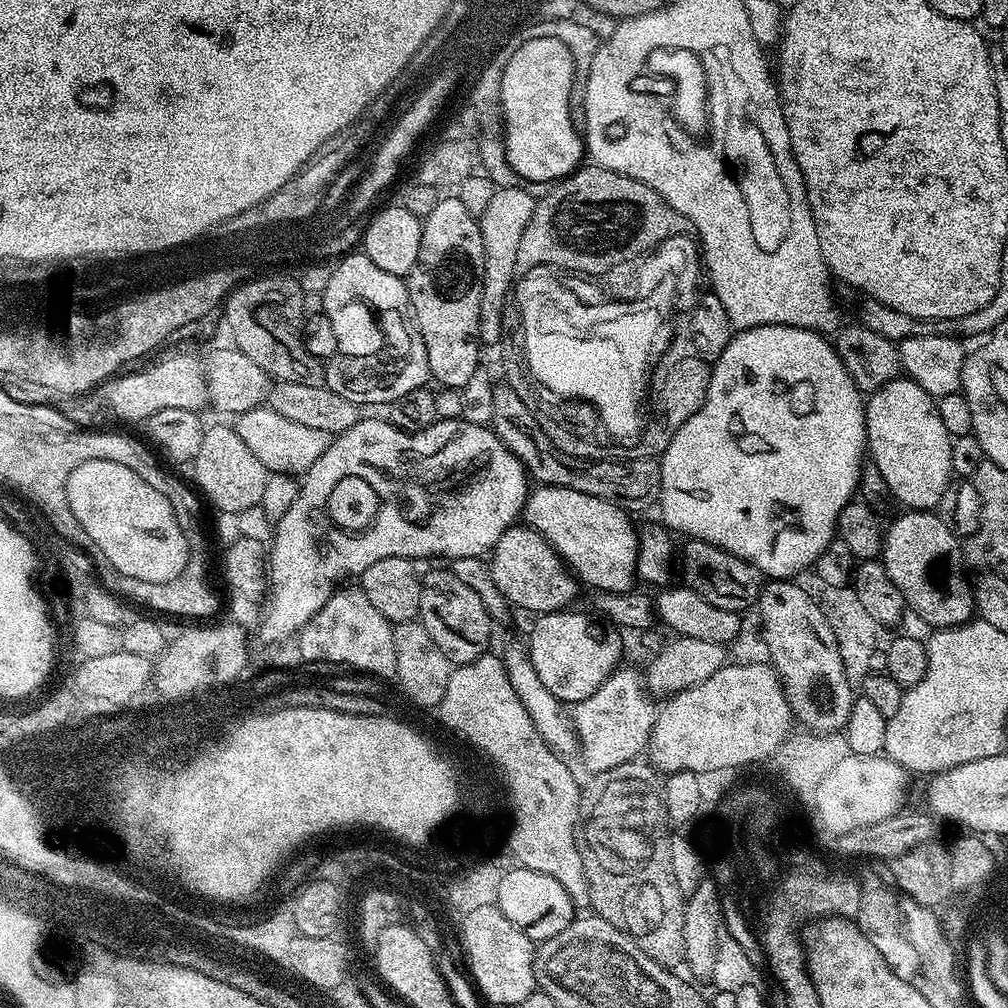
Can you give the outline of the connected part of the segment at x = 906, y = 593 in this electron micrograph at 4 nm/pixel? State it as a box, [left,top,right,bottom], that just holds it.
[882,510,976,629]

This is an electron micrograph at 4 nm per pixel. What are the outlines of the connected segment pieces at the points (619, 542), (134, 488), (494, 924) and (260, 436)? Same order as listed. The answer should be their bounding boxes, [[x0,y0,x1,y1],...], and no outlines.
[[522,484,638,592],[66,460,190,582],[460,903,537,1006],[234,406,330,474]]

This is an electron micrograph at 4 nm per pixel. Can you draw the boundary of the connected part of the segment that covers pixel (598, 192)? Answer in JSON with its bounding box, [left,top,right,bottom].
[515,166,692,276]

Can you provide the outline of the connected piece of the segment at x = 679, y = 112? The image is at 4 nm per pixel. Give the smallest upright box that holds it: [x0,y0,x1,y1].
[636,44,712,144]

